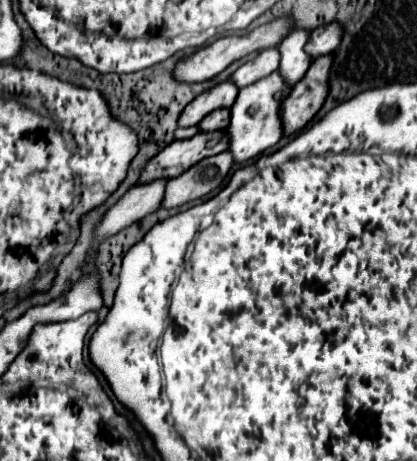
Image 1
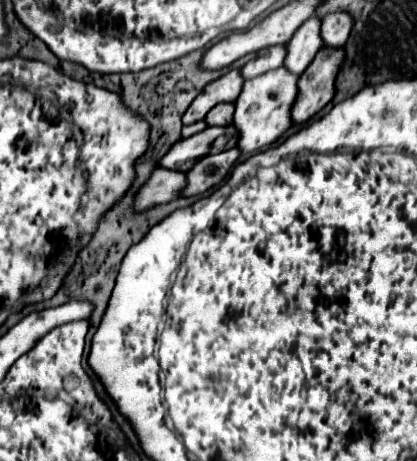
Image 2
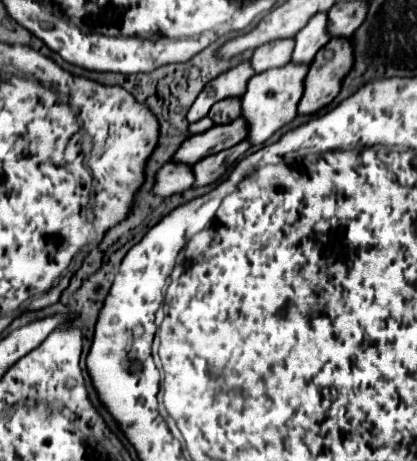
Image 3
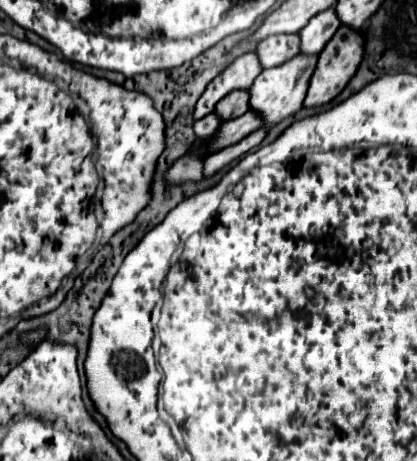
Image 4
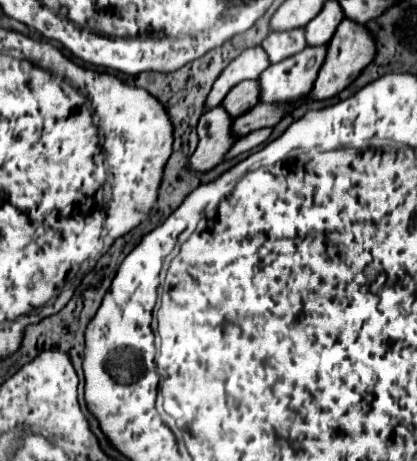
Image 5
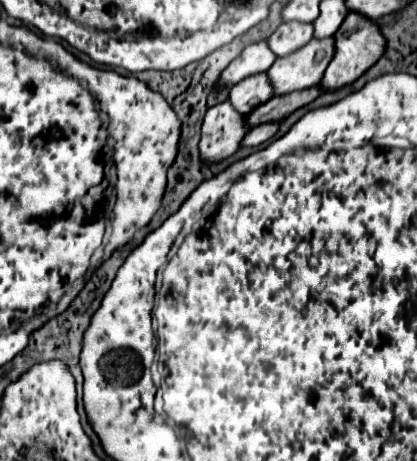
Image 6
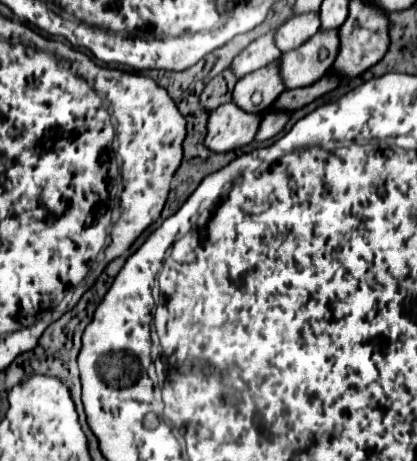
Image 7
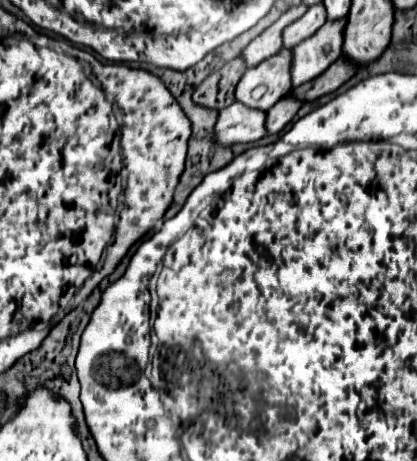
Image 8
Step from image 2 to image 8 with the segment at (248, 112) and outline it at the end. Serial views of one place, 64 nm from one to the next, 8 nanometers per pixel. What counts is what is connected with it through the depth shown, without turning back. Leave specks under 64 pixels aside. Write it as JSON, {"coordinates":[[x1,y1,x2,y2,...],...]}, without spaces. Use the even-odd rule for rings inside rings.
{"coordinates":[[346,18,326,22,314,36,292,48,290,76,294,88,318,78,330,64,334,64,342,56,344,24]]}

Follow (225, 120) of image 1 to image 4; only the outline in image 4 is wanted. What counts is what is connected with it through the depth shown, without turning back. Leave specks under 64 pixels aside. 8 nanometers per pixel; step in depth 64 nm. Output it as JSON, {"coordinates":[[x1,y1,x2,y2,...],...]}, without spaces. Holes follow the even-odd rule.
{"coordinates":[[236,90,236,92,230,92,228,96,224,96,216,108,214,108,214,114,220,116,220,120,232,120,232,118,238,118,242,116,244,112,248,112,248,92,246,90]]}

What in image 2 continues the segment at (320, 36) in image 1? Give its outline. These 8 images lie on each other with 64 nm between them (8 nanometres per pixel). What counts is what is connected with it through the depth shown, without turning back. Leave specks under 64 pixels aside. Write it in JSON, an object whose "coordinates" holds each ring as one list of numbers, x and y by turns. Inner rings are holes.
{"coordinates":[[338,12,338,14,328,14,322,18,322,28,320,28,320,36,326,48,338,48,348,40,352,28,352,18,346,12]]}

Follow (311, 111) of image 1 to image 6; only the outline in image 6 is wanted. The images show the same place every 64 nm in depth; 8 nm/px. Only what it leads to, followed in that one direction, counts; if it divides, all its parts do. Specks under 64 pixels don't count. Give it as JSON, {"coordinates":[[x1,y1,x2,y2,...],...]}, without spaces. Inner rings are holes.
{"coordinates":[[350,12,344,18,342,26,338,28,338,32,334,36,334,58,328,64,328,68,326,68,326,72,324,72,322,80,320,80,322,82,320,84,322,92,332,92,332,90,338,90,338,88,342,88,346,84,352,84,372,64,376,64,376,60,382,56,382,52,384,52,384,36,380,34,378,26,372,20]]}

